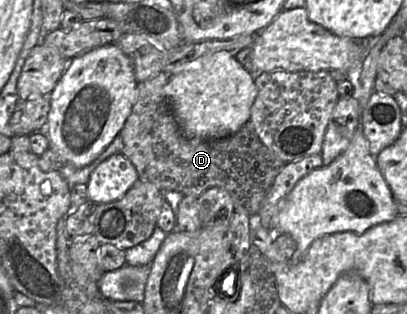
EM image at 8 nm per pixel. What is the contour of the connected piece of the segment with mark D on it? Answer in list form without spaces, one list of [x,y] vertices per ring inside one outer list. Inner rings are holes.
[[[161,71],[151,79],[138,83],[136,102],[120,132],[123,142],[121,153],[135,166],[140,180],[154,184],[161,191],[174,190],[198,197],[211,187],[220,187],[230,193],[235,210],[246,211],[249,216],[257,215],[285,163],[262,143],[250,120],[235,134],[221,139],[200,140],[185,136],[165,94],[171,76]]]

